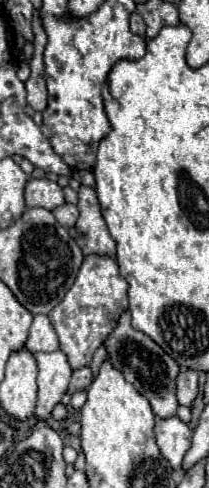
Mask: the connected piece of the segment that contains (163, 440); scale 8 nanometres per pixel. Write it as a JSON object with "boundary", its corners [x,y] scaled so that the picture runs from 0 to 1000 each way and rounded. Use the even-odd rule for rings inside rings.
{"boundary":[[[751,859],[742,867],[742,891],[751,891],[751,912],[770,920],[770,932],[818,949],[837,965],[866,961],[876,936],[904,924],[914,908],[914,879],[856,859]]]}

